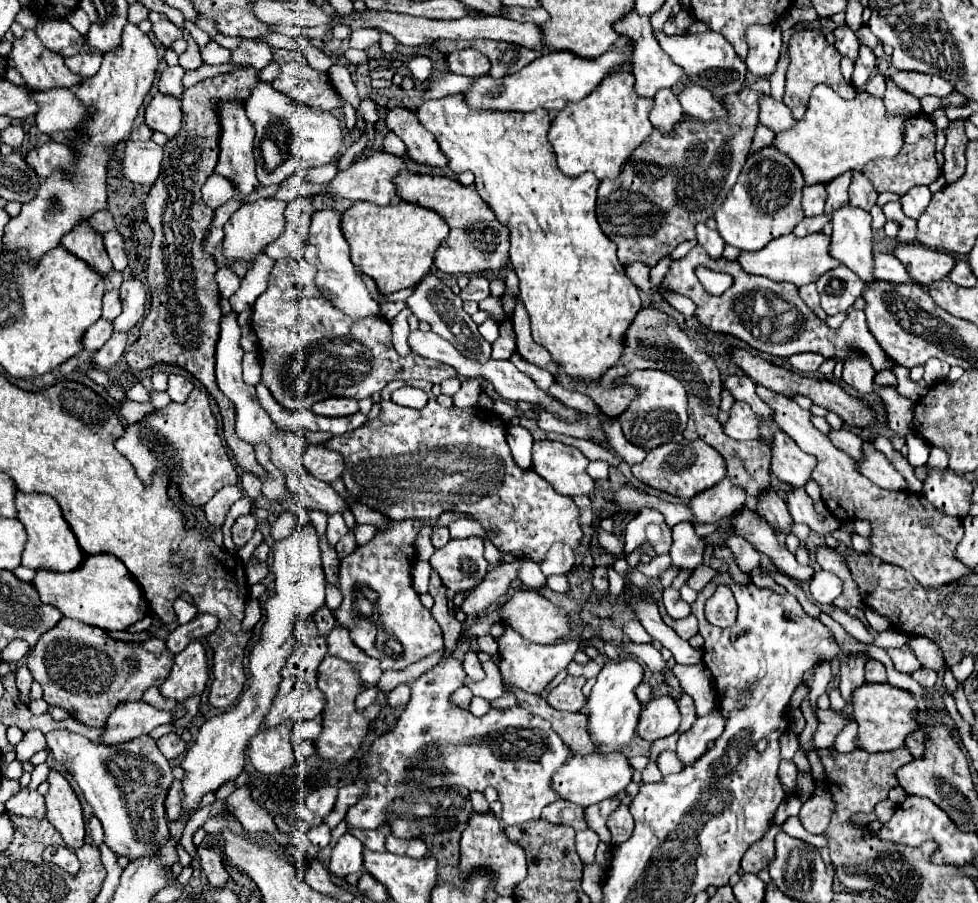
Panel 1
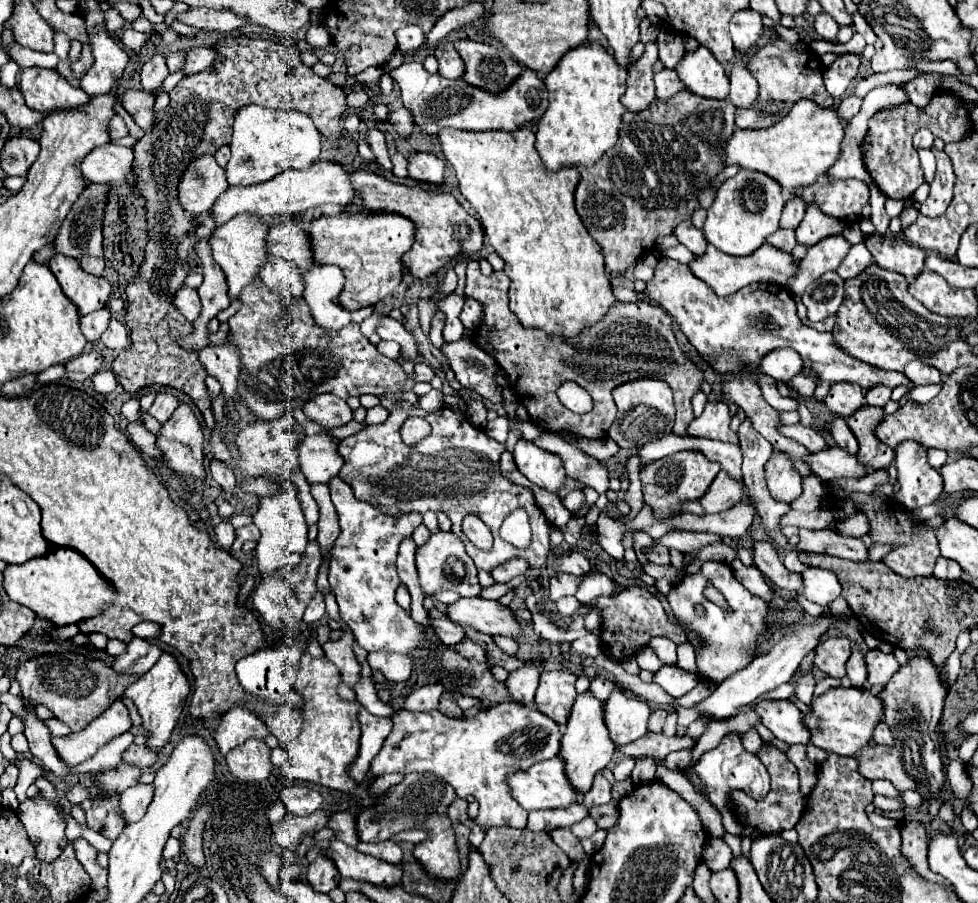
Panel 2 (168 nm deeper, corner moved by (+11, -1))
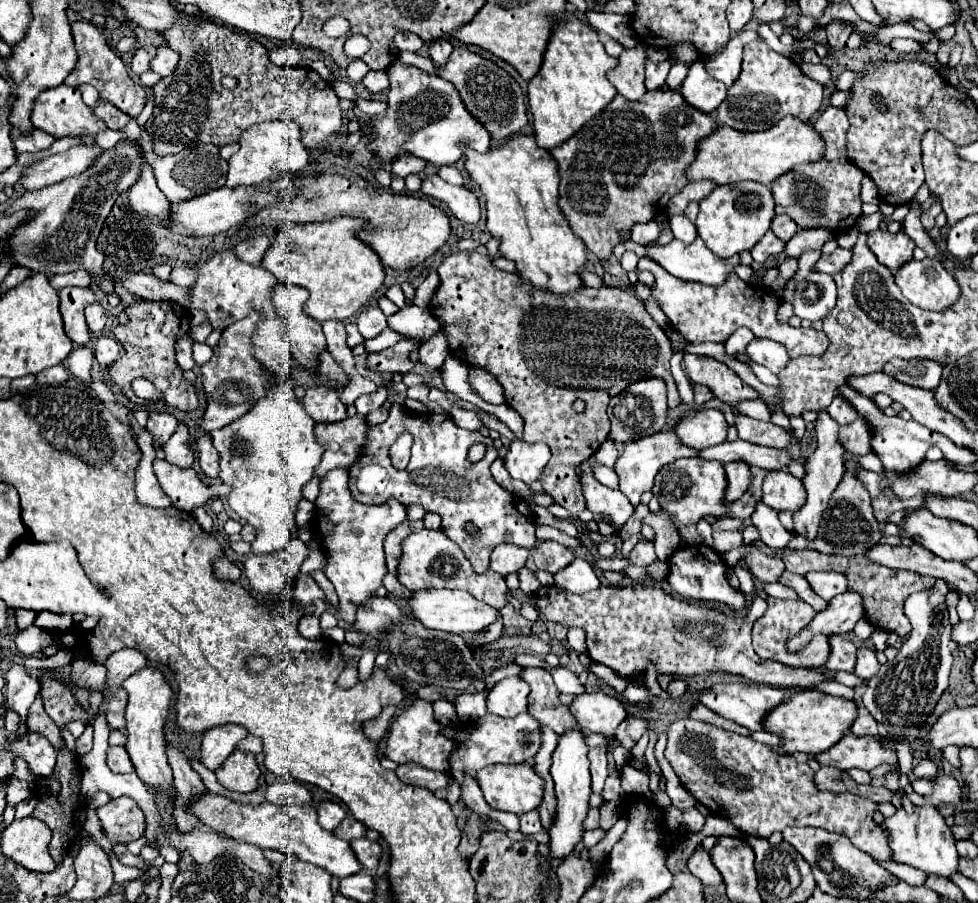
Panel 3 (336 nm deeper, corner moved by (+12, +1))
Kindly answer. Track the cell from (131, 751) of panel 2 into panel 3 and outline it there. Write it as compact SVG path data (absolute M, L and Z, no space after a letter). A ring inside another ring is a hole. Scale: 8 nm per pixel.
M116 746L116 748L108 748L108 768L114 774L124 774L124 772L134 772L134 764L126 752L124 746Z

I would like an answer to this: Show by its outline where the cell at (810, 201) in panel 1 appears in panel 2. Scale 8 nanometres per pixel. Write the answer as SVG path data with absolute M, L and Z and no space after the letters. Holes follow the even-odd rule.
M797 196L789 198L785 208L783 208L781 220L779 220L779 228L791 228L791 230L795 230L801 224L803 214L805 214L805 202L801 198L797 198Z

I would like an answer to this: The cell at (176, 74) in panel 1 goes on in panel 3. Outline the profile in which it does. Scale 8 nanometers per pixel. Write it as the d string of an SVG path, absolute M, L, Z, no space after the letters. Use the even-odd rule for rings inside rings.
M142 46L142 48L138 48L138 50L134 52L134 58L132 58L132 72L134 72L136 76L148 72L154 56L156 56L156 48L154 48L154 46Z

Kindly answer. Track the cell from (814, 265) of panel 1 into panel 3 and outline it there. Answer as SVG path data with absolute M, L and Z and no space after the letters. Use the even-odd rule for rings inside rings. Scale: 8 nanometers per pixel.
M696 238L692 244L672 240L666 246L646 244L646 248L648 256L664 266L670 274L690 282L722 286L734 272L734 264L708 250L702 238Z

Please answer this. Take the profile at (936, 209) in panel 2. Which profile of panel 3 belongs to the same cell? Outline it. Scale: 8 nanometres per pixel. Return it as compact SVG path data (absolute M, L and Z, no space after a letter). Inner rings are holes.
M932 196L934 198L934 202L932 202L932 206L928 208L928 210L924 210L922 212L922 224L924 224L924 228L926 230L932 230L934 228L934 218L942 212L942 204L940 204L940 198L938 196Z

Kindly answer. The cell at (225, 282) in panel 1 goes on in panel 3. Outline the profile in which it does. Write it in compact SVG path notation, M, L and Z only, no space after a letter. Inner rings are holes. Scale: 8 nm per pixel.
M174 268L170 280L178 286L186 286L186 288L194 288L196 280L198 280L198 270L192 268Z

